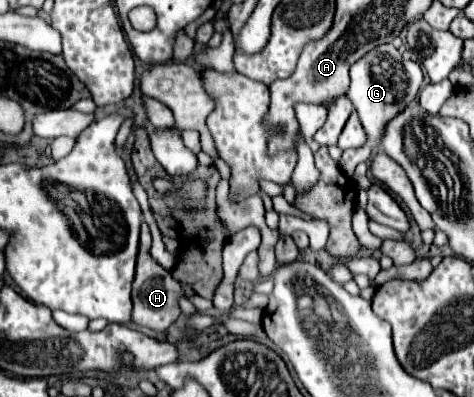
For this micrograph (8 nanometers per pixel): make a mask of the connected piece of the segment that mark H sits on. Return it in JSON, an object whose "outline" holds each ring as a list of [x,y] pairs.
{"outline":[[[142,223],[140,230],[140,251],[138,251],[138,263],[136,263],[136,279],[132,285],[132,301],[134,301],[134,309],[132,309],[132,323],[154,329],[156,333],[164,333],[178,317],[180,317],[180,307],[178,307],[178,299],[184,295],[180,283],[164,269],[160,267],[152,257],[150,257],[150,243],[152,243],[152,235],[150,235],[150,227],[148,223]]]}

